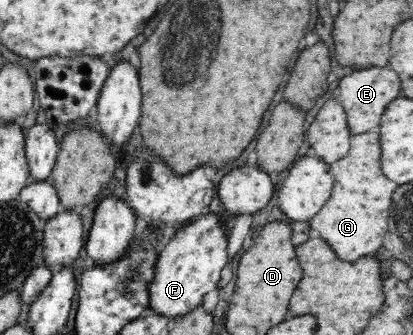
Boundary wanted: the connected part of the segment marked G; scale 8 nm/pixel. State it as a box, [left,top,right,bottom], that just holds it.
[309,131,397,261]

